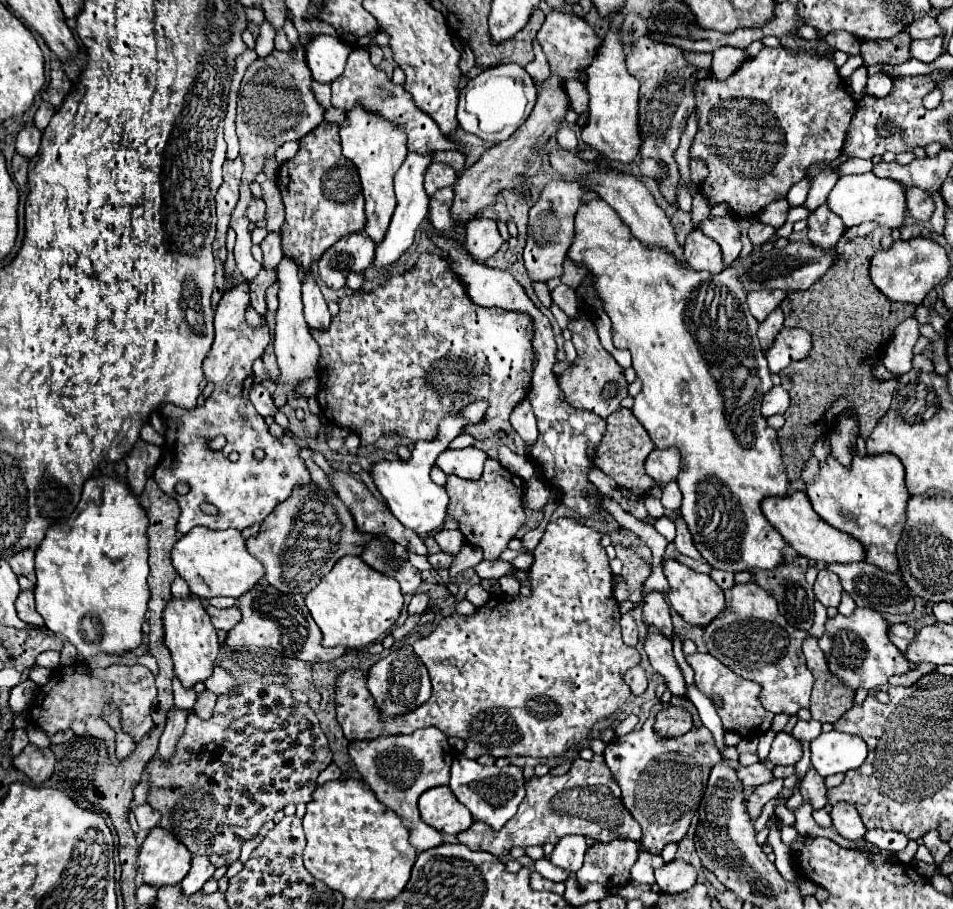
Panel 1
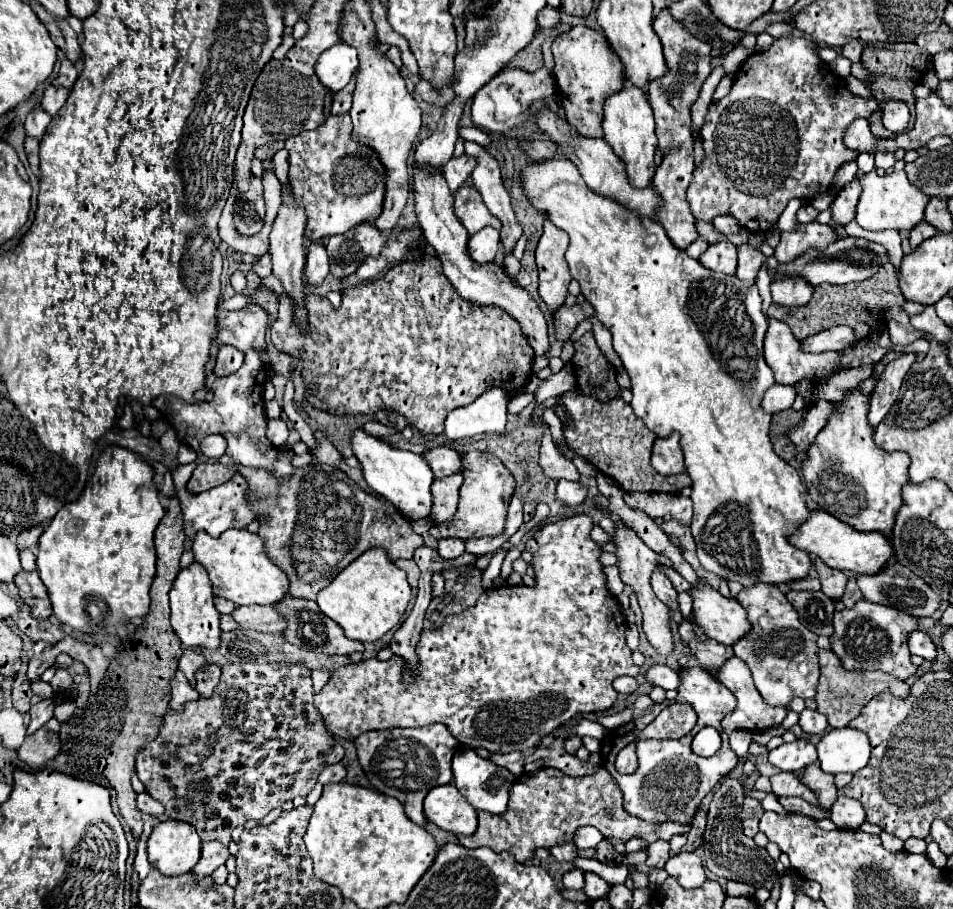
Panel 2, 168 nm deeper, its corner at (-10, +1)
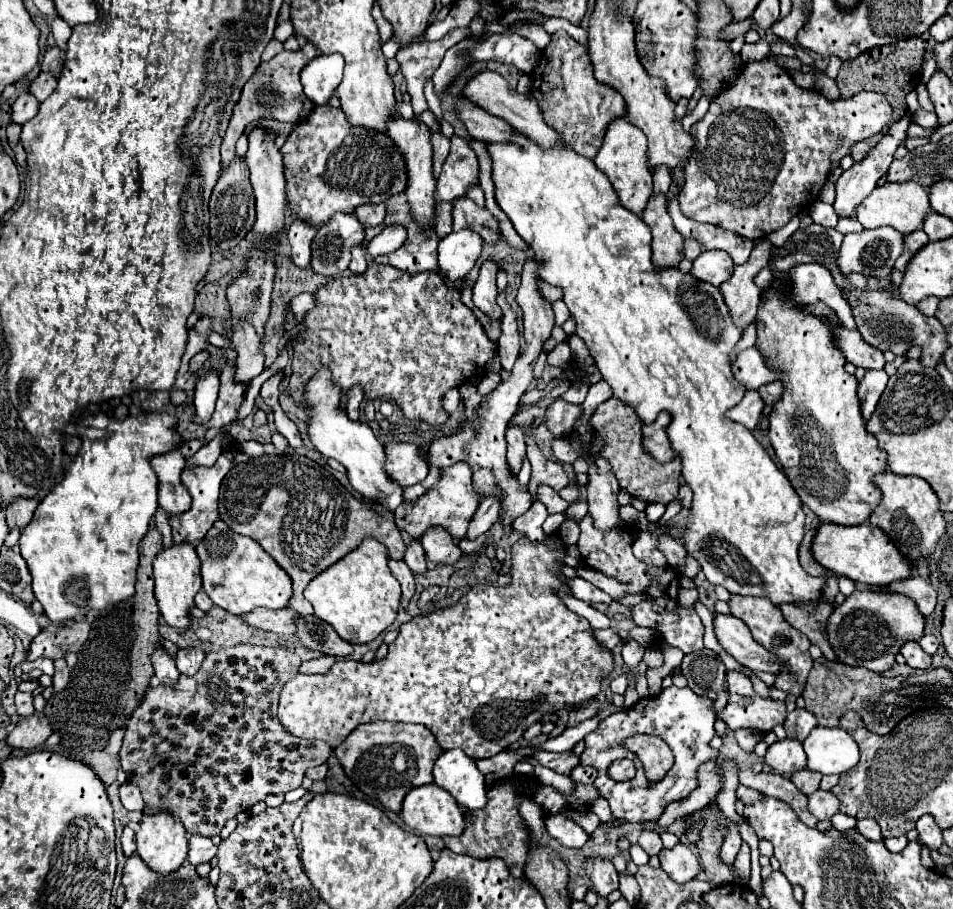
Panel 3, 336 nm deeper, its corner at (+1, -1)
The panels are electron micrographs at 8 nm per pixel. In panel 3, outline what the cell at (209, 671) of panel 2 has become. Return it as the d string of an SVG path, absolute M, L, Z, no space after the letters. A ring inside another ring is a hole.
M187 646L187 648L179 648L177 650L177 668L181 674L187 674L187 676L193 676L199 668L201 668L201 662L203 662L203 656L205 652L195 648L195 646Z

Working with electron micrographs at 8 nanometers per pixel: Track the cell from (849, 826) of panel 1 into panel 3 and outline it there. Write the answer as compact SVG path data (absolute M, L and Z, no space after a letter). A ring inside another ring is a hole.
M817 790L807 796L807 810L817 820L825 820L825 818L831 818L835 812L839 812L839 800L831 792Z

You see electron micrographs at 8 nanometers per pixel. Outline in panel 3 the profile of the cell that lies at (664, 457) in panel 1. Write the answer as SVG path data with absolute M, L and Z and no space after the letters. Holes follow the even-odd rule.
M661 412L653 424L643 426L643 446L657 462L671 462L675 458L675 452L665 432L669 420L671 420L669 412Z

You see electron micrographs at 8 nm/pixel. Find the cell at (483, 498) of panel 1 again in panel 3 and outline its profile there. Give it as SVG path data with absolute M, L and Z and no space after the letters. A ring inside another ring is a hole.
M457 462L451 468L443 468L441 470L441 480L429 490L425 492L425 496L421 496L415 502L405 502L401 504L401 508L397 508L395 514L395 524L399 530L407 532L411 538L419 538L427 528L441 524L453 538L461 540L467 532L467 526L471 522L473 512L479 506L481 496L473 490L471 486L471 470L467 464Z

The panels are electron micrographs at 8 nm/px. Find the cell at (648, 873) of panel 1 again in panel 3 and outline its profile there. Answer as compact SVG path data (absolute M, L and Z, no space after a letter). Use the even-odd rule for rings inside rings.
M645 830L645 832L641 832L641 836L639 836L639 846L641 846L649 856L657 856L657 854L661 852L661 848L663 848L661 838L659 838L659 832L655 832L655 830Z

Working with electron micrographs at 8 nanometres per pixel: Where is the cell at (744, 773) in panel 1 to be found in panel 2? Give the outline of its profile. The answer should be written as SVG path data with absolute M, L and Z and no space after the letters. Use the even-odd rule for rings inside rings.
M792 772L774 774L770 776L770 782L772 782L772 792L778 796L798 796L808 800L810 804L818 804L816 794L812 794L812 790L808 790L808 786L804 786Z

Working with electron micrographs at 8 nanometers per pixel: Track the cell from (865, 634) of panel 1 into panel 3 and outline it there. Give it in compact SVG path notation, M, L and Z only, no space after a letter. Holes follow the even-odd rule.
M855 590L847 600L835 606L827 622L827 632L839 662L849 666L863 666L873 672L885 672L893 666L901 646L923 636L925 618L917 612L917 604L907 596L889 596L889 592Z

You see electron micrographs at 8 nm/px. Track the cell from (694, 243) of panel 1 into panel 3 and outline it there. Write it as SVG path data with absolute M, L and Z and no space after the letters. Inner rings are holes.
M707 250L707 252L701 252L693 262L691 274L701 282L709 282L715 288L719 288L725 280L729 280L729 276L733 276L733 268L735 264L727 256L727 252Z

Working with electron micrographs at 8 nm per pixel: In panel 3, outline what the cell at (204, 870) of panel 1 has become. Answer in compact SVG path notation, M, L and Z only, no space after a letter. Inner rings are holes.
M189 836L189 856L187 860L191 864L203 864L203 862L211 862L211 858L217 854L217 846L211 842L211 838L207 836Z

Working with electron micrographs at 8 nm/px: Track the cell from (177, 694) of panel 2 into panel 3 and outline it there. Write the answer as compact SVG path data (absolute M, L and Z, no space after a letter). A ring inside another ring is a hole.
M157 648L153 652L151 660L153 660L153 668L155 668L159 682L163 682L163 684L175 684L177 682L179 672L175 666L175 658L165 648Z

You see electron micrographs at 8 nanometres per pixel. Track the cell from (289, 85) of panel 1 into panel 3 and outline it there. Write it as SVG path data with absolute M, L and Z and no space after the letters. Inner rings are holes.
M307 42L305 48L301 48L297 52L283 50L281 54L277 54L269 62L261 62L259 64L259 68L253 72L251 80L243 86L239 102L233 106L233 116L229 120L229 128L227 128L227 132L223 136L223 142L221 142L221 164L223 166L229 166L233 156L235 156L235 142L237 142L237 138L251 124L257 124L257 108L261 108L261 112L265 112L267 120L279 120L279 122L289 122L289 124L299 124L299 122L303 122L311 114L313 104L305 98L303 86L299 82L299 72L315 56L317 56L317 48L313 48L313 44ZM257 98L261 98L261 100L257 100Z

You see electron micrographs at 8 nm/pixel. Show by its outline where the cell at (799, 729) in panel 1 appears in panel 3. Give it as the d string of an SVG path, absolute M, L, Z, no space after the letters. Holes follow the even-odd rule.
M799 708L789 712L787 718L785 718L785 724L783 724L783 728L787 732L787 738L795 738L799 742L803 742L815 726L817 726L815 716L811 712L799 710Z

